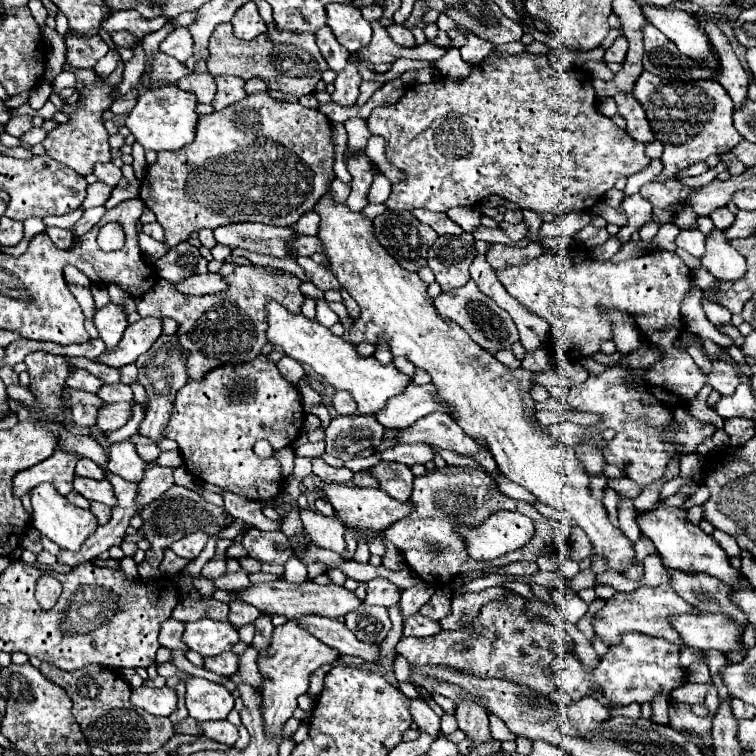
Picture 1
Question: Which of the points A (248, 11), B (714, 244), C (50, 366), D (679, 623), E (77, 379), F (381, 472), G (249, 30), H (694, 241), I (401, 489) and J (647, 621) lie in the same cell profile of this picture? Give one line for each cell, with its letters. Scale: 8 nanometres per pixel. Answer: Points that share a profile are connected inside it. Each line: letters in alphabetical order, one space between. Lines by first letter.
A G
B
C
D
E
F I
H
J

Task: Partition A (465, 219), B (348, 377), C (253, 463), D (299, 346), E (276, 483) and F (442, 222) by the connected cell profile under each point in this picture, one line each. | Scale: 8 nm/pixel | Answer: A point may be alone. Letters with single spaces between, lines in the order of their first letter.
A
B D
C E
F

